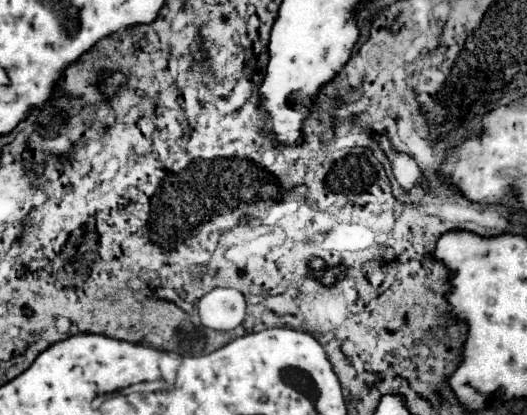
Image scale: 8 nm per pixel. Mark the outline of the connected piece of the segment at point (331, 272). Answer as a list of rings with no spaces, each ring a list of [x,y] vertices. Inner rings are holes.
[[[311,258],[307,262],[307,266],[311,268],[315,280],[323,286],[333,286],[339,282],[339,278],[345,274],[345,266],[327,266],[323,258]]]

